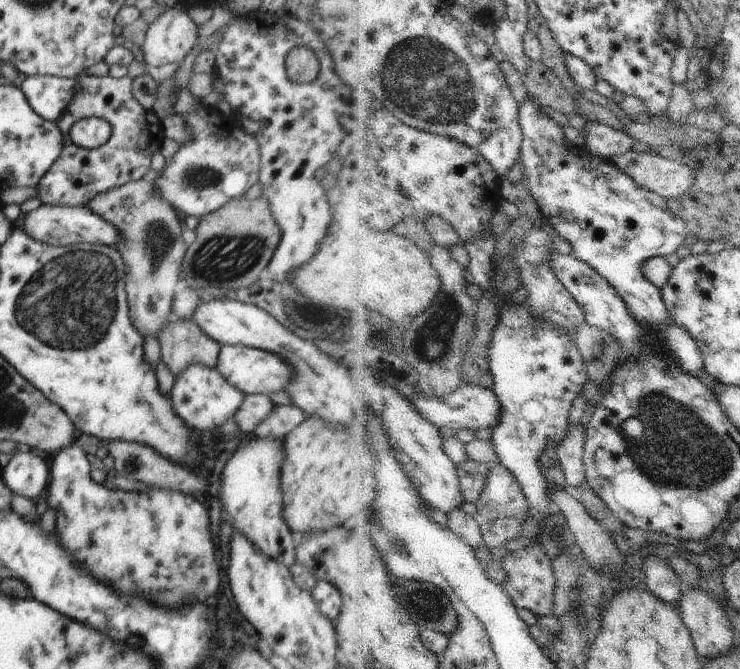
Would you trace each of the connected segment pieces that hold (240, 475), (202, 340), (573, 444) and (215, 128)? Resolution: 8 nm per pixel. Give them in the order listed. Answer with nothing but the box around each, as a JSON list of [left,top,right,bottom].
[[222,436,294,566],[157,318,219,378],[558,422,588,488],[153,103,261,218]]

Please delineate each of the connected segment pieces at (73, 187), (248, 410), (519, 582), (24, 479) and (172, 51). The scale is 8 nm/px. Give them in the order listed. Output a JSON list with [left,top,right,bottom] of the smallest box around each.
[[37,75,164,207],[233,393,273,433],[503,543,556,616],[2,449,50,504],[142,8,199,66]]

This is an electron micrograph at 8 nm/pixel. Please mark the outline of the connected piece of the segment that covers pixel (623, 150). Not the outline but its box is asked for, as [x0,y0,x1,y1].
[582,121,639,159]

